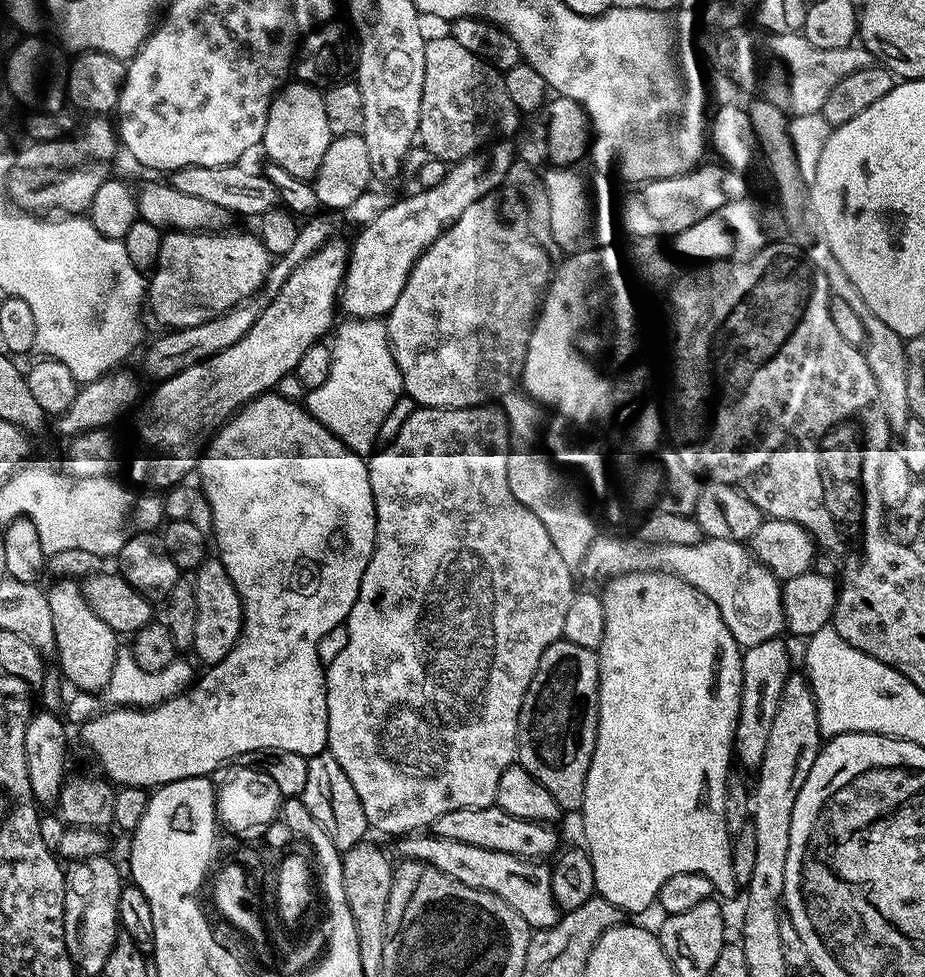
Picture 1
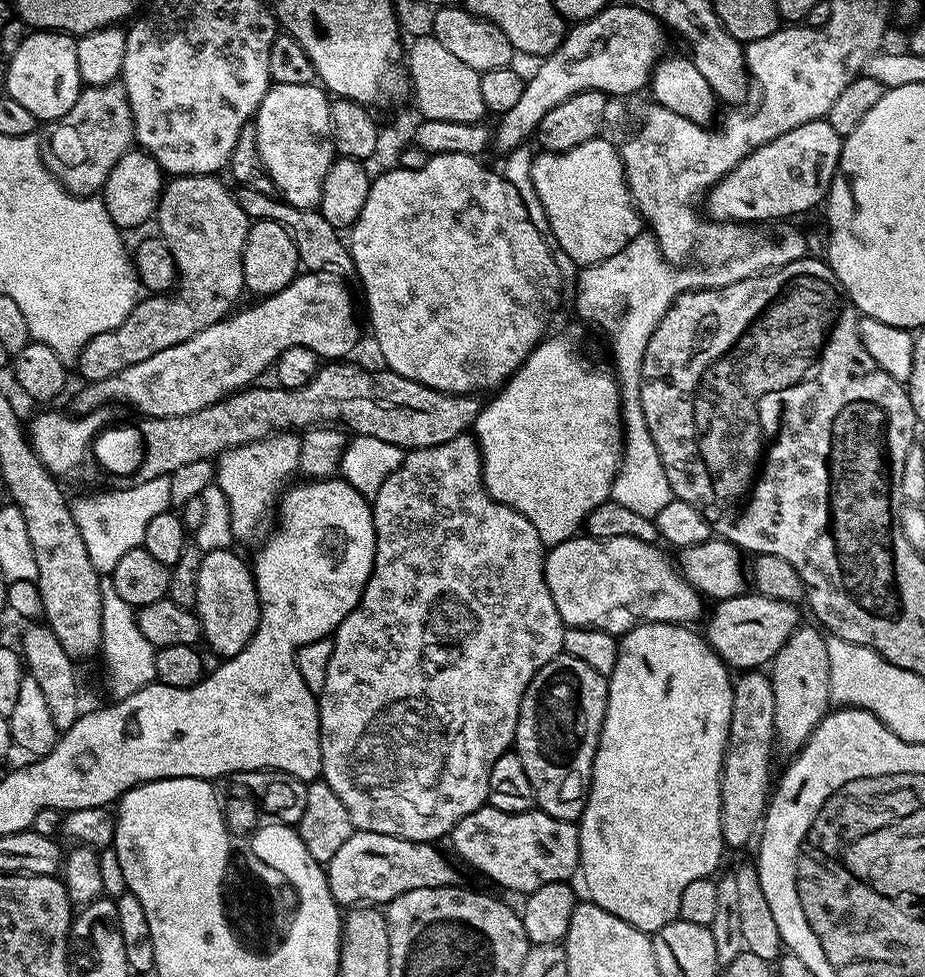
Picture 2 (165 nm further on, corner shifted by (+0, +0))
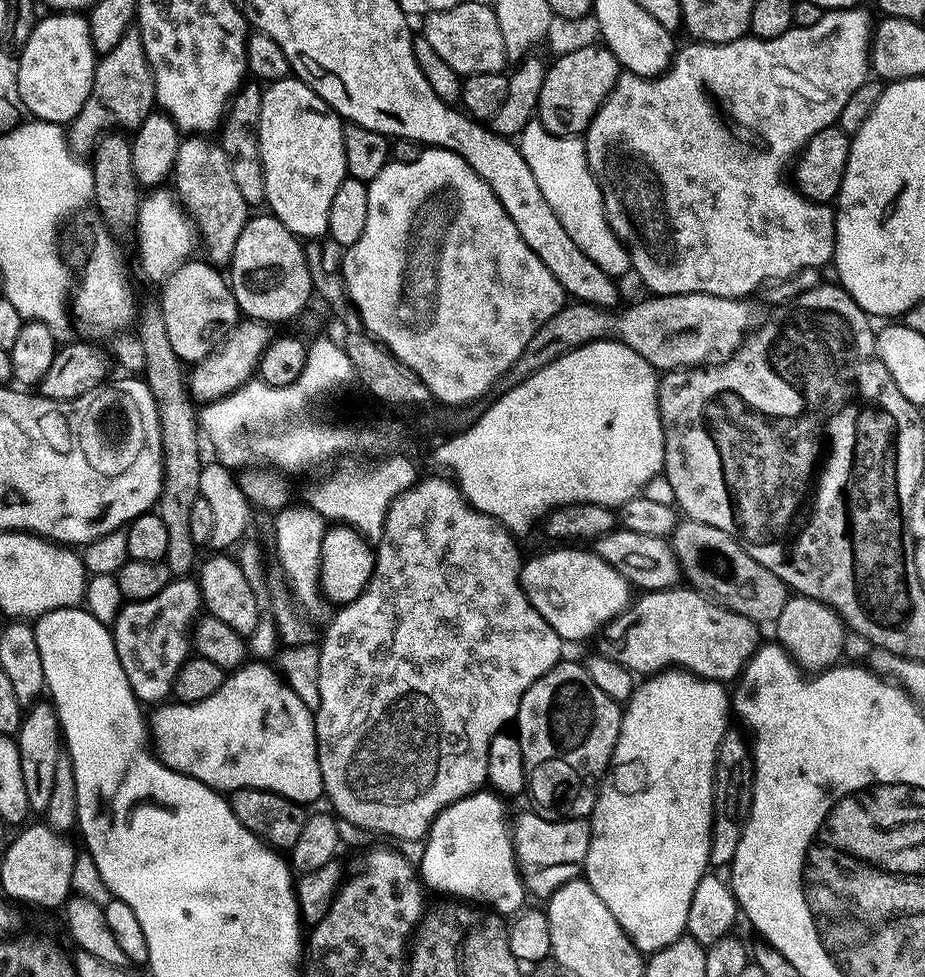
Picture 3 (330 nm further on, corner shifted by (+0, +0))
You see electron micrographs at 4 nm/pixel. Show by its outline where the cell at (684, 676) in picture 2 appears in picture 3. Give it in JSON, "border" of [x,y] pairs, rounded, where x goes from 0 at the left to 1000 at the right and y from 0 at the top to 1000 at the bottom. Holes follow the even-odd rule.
{"border":[[[724,684],[717,688],[702,691],[693,695],[683,707],[683,712],[674,722],[670,735],[670,750],[668,759],[664,764],[662,780],[657,784],[653,797],[649,800],[649,809],[644,813],[644,823],[640,827],[638,842],[640,857],[638,870],[634,874],[630,900],[655,923],[655,931],[664,936],[668,948],[672,948],[675,955],[685,964],[685,968],[693,976],[704,976],[724,968],[724,964],[735,961],[741,957],[746,936],[746,923],[750,919],[750,911],[755,903],[766,892],[768,866],[770,865],[770,808],[774,801],[774,777],[776,768],[781,764],[783,753],[789,748],[787,729],[789,733],[789,708],[777,696],[761,696],[743,686]]]}

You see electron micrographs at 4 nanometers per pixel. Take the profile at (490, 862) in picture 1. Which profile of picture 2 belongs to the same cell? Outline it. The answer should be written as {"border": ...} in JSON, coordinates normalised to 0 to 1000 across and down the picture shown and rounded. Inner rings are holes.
{"border":[[[383,850],[352,886],[357,915],[369,927],[417,927],[439,911],[488,909],[494,904],[493,888],[471,868],[467,862]]]}

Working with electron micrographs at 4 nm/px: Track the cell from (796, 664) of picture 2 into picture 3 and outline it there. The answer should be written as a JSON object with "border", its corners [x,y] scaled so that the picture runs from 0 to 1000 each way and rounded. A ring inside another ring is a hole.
{"border":[[[864,608],[853,609],[850,620],[845,620],[845,628],[837,636],[838,654],[843,662],[852,666],[852,670],[869,685],[870,689],[890,688],[901,683],[909,675],[908,666],[912,663],[912,647],[915,640],[904,623],[888,614]]]}

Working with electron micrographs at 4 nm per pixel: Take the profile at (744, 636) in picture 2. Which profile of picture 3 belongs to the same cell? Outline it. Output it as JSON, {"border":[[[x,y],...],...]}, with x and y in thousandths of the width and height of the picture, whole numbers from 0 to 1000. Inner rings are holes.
{"border":[[[732,600],[710,606],[696,606],[689,610],[692,611],[689,614],[686,611],[675,625],[669,626],[659,638],[649,644],[643,656],[643,666],[648,670],[664,673],[664,678],[677,682],[685,690],[708,690],[733,684],[758,692],[761,696],[791,698],[799,693],[801,686],[809,681],[810,673],[824,658],[823,644],[817,636],[783,622],[747,601]]]}

